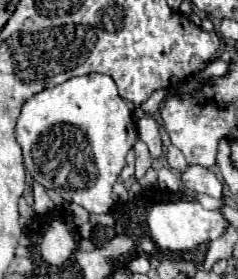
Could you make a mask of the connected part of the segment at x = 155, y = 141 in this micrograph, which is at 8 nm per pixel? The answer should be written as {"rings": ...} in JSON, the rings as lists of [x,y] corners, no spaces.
{"rings":[[[145,115],[143,119],[137,121],[137,131],[139,131],[139,139],[147,143],[149,151],[151,151],[151,157],[159,157],[161,155],[161,147],[163,147],[163,141],[161,141],[161,133],[159,133],[159,125],[157,121],[151,117],[151,115]]]}

